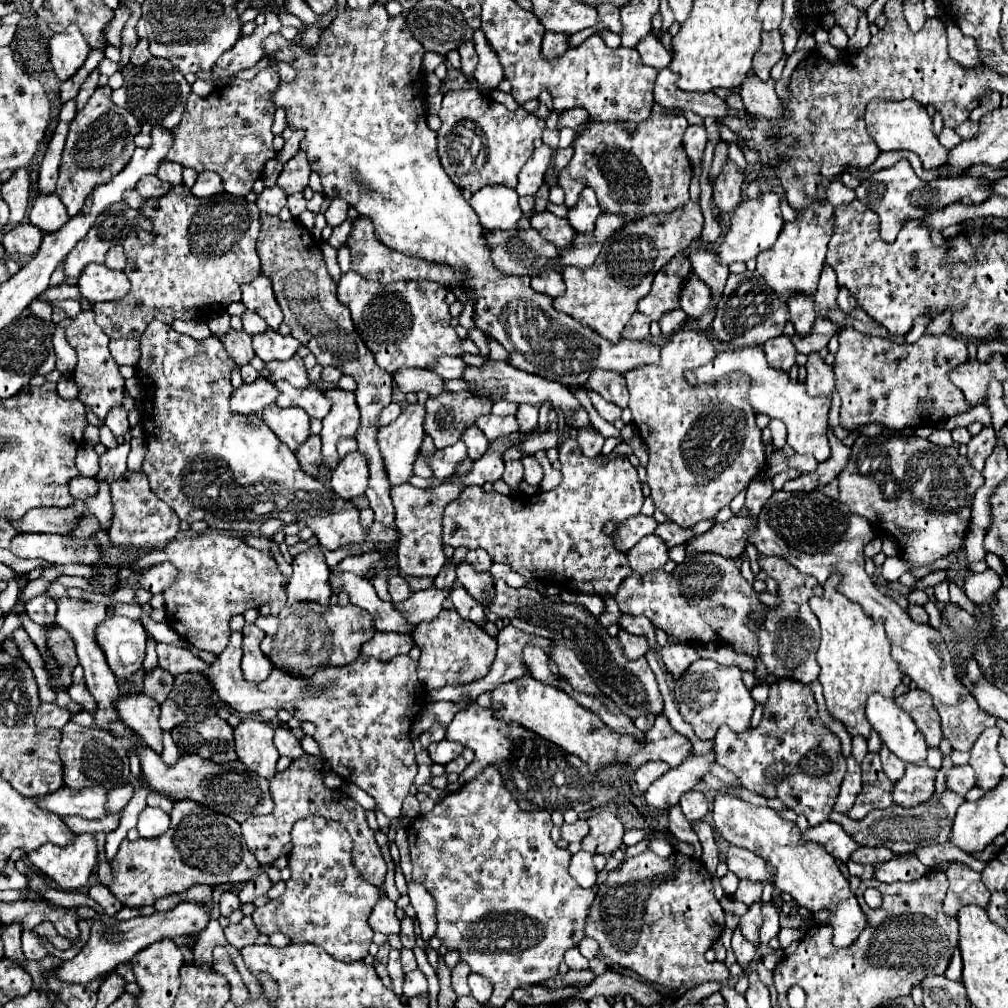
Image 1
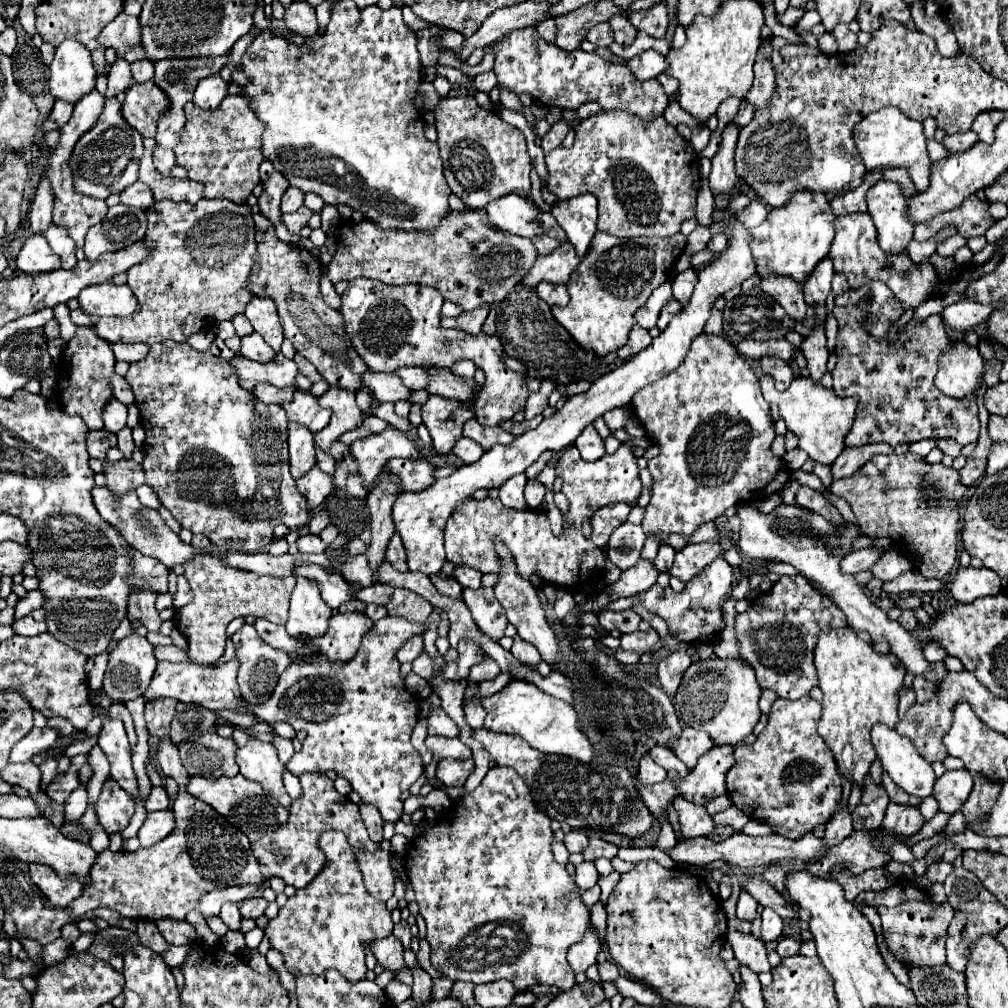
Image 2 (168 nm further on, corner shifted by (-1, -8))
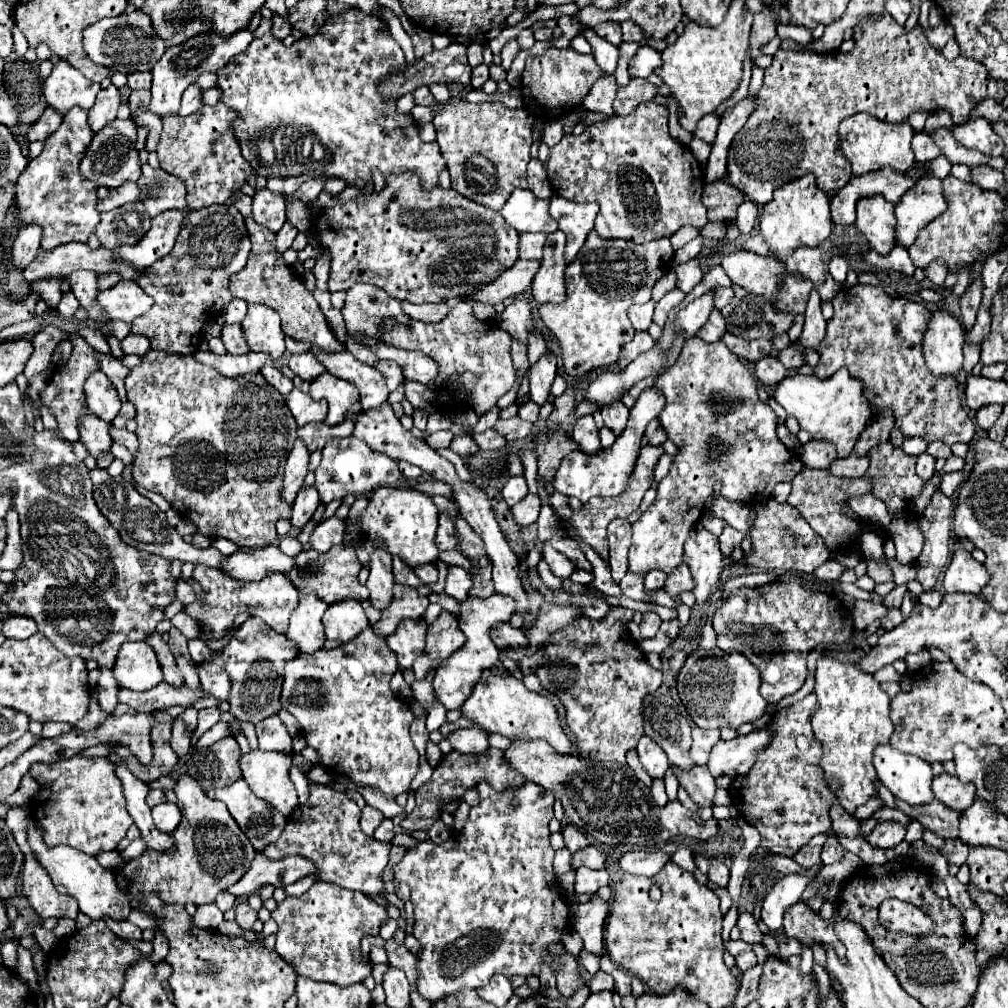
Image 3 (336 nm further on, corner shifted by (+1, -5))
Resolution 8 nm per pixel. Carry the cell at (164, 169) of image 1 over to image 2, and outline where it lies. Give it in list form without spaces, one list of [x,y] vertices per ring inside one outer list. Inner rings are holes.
[[[156,149],[156,151],[154,151],[154,165],[156,165],[156,169],[158,169],[158,171],[160,171],[164,177],[170,177],[170,171],[172,171],[172,167],[176,165],[174,151]]]

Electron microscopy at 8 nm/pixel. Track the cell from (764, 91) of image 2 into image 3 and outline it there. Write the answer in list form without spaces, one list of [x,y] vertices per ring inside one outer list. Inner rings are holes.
[[[764,2],[764,10],[754,16],[752,22],[752,34],[750,34],[750,56],[760,54],[760,46],[770,42],[776,36],[776,22],[772,18],[772,8],[770,4]]]

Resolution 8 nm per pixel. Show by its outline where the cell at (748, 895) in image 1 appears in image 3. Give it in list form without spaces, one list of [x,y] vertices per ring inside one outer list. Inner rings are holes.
[[[742,912],[738,918],[738,928],[742,932],[742,940],[748,944],[762,944],[762,932],[758,928],[758,924],[754,922],[752,914]]]

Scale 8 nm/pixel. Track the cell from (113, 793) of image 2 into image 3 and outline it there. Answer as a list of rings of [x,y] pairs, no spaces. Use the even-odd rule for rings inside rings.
[[[72,756],[58,764],[32,764],[30,776],[42,786],[36,796],[42,806],[32,806],[30,814],[42,828],[48,846],[66,844],[84,854],[96,856],[106,850],[116,850],[118,842],[132,826],[132,818],[122,796],[122,782],[108,758]]]

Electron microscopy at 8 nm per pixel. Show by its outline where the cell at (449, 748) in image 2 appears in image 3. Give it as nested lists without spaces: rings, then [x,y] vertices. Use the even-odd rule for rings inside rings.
[[[478,726],[456,730],[448,736],[448,740],[454,750],[464,752],[464,754],[480,754],[480,752],[486,752],[486,748],[490,748],[488,732]]]

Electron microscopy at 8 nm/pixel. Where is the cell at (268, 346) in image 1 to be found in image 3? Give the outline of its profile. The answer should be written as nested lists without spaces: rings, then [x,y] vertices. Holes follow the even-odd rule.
[[[224,324],[220,338],[222,338],[222,342],[230,354],[246,354],[248,352],[240,324]]]

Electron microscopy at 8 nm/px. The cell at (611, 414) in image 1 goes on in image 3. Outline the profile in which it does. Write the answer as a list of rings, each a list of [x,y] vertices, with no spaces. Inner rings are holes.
[[[616,400],[614,404],[606,404],[606,408],[602,408],[602,418],[604,418],[604,424],[616,434],[620,436],[626,428],[626,420],[628,420],[628,408]]]

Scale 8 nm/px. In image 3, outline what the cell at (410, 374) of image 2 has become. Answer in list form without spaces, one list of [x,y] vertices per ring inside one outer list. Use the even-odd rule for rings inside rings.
[[[380,360],[378,364],[374,364],[374,368],[378,368],[378,372],[382,372],[382,376],[384,376],[384,380],[386,380],[388,392],[396,390],[396,386],[400,386],[402,380],[404,380],[402,368],[396,366],[396,364],[390,362],[390,360]]]

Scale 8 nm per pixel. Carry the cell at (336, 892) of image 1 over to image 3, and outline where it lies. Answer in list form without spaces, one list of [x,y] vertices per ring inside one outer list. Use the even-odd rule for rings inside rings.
[[[320,880],[298,898],[286,896],[272,912],[272,918],[278,924],[276,952],[288,960],[300,976],[350,986],[372,976],[372,962],[364,958],[360,942],[364,936],[378,936],[380,922],[386,920],[388,914],[362,892],[350,892]]]

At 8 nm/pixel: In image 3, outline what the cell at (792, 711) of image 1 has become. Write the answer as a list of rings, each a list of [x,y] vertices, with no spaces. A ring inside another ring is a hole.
[[[810,694],[802,702],[778,712],[770,722],[770,726],[774,728],[774,738],[770,746],[764,748],[764,754],[758,756],[750,772],[746,776],[736,776],[728,788],[732,804],[736,806],[740,816],[760,832],[762,848],[766,848],[772,854],[792,858],[810,838],[814,838],[820,832],[828,832],[832,828],[828,810],[834,802],[834,794],[824,784],[824,772],[818,766],[822,756],[822,746],[816,742],[810,726],[810,718],[816,712],[816,708],[818,708],[818,700],[814,694]]]

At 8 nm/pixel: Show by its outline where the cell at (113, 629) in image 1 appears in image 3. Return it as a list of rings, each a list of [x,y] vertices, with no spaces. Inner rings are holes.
[[[146,642],[122,644],[118,660],[114,664],[114,676],[118,680],[118,686],[136,692],[150,690],[164,680],[156,652]]]

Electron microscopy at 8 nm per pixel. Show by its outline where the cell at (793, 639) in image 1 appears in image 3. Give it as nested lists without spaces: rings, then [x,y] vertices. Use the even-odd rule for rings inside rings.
[[[772,582],[730,592],[714,612],[714,630],[718,648],[742,652],[760,670],[760,694],[768,704],[776,704],[802,688],[808,674],[806,656],[816,650],[818,642],[848,642],[854,634],[854,620],[834,594],[810,592],[794,582]]]

